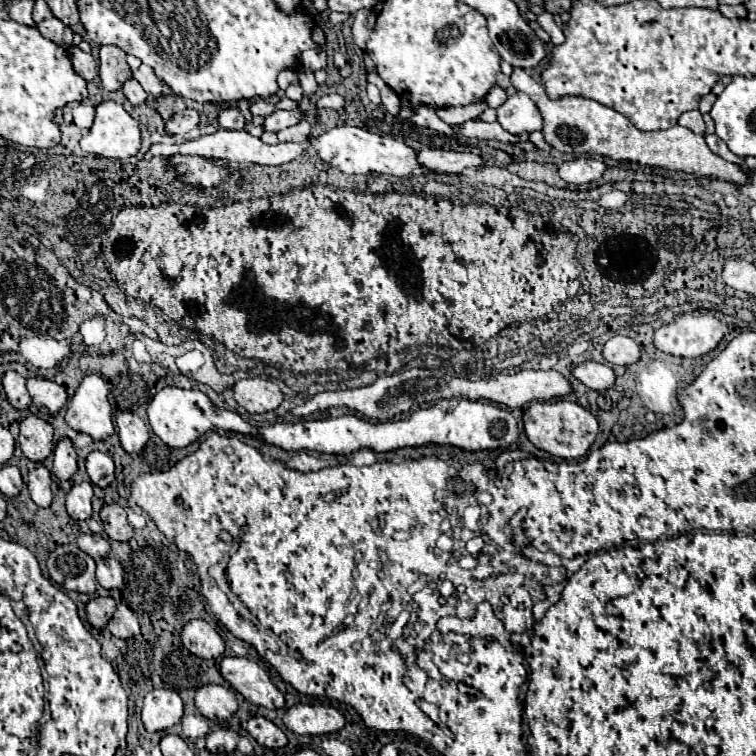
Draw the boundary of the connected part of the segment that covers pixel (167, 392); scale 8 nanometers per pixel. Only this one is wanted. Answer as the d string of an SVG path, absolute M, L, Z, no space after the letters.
M165 386L151 398L147 406L147 416L149 416L149 424L153 432L171 448L185 448L191 442L195 442L199 436L203 436L205 432L219 430L219 428L227 432L249 434L249 424L237 412L219 408L201 390L183 390L177 386Z

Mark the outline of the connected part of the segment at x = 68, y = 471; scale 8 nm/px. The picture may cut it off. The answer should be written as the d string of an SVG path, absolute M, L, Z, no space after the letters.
M61 438L53 452L53 474L59 480L69 480L77 472L77 450L69 438Z

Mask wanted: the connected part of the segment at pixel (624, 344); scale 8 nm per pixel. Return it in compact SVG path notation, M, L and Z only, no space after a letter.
M613 336L603 346L603 358L607 364L633 364L639 360L639 346L627 336Z

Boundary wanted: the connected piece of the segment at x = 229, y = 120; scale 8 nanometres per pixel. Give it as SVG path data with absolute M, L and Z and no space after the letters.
M229 108L223 112L223 120L219 120L221 128L229 128L229 130L241 130L245 126L245 118L241 116L239 110Z

